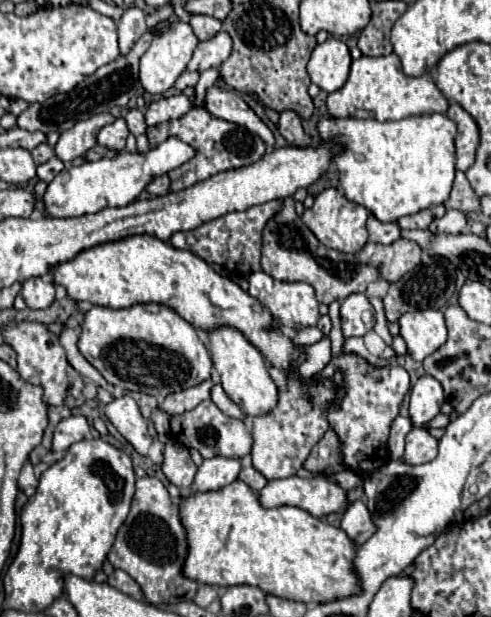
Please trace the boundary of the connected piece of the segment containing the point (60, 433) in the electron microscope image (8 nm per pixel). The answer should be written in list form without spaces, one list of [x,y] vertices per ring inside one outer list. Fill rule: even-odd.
[[[72,415],[68,419],[62,419],[54,431],[54,451],[68,451],[72,443],[82,441],[90,431],[90,425],[86,417]]]

